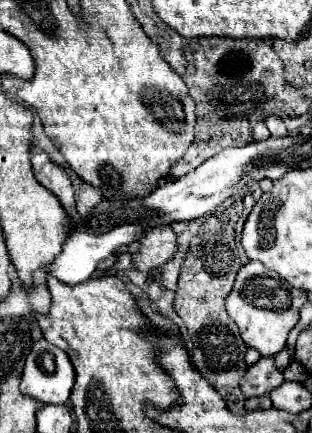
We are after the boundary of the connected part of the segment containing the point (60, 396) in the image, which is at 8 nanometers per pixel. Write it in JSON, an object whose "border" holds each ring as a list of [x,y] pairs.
{"border":[[[40,338],[34,342],[26,364],[22,372],[22,382],[20,382],[20,392],[34,396],[36,400],[44,404],[68,404],[68,396],[74,386],[74,368],[70,364],[70,358],[66,352],[62,352],[58,346],[50,344],[46,338]]]}

